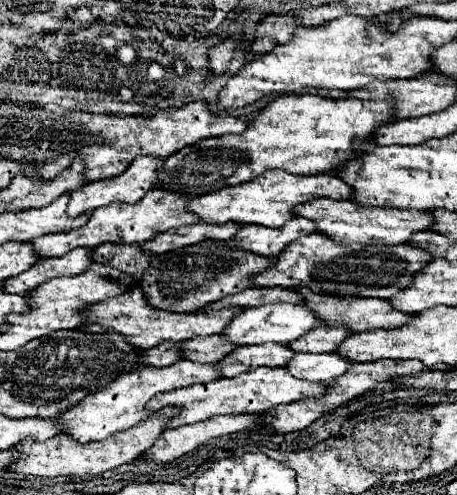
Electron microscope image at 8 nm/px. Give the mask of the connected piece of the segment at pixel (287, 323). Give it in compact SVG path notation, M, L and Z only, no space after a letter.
M272 303L272 305L246 309L246 313L242 313L242 317L234 319L234 325L230 325L230 329L226 329L224 335L228 335L232 341L236 341L236 345L260 345L260 343L270 343L270 341L288 345L318 325L322 325L322 319L306 305Z

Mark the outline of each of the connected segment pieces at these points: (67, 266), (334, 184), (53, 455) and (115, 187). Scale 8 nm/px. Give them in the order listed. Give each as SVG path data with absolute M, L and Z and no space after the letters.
M78 247L62 257L44 257L42 261L36 261L26 273L6 279L4 289L8 293L26 293L54 277L78 275L90 265L92 265L92 249Z
M268 169L266 173L258 175L254 181L246 181L236 187L218 189L214 193L198 195L190 201L190 209L202 217L206 223L258 223L266 227L278 227L286 221L294 219L294 207L298 203L312 201L316 197L334 197L334 199L352 199L354 189L336 173L318 173L298 177L292 173L282 173L282 169Z
M168 405L166 409L160 409L150 417L150 421L144 421L142 425L136 425L134 429L116 433L114 437L106 437L104 441L90 441L90 443L80 443L74 437L62 433L50 441L22 441L22 445L16 445L16 449L22 453L22 457L10 465L10 471L16 473L28 473L36 477L58 477L58 475L98 475L108 469L116 469L124 463L130 463L144 455L154 441L168 429L168 423L180 413L180 407Z
M136 157L130 167L118 175L118 177L110 177L106 181L94 181L94 183L88 183L84 185L82 189L70 193L70 201L68 201L68 213L70 215L80 215L80 213L86 213L90 209L98 209L98 207L104 207L104 205L110 205L112 201L120 201L120 203L136 203L144 197L144 193L148 193L154 185L158 185L160 177L160 167L166 159L162 157Z

